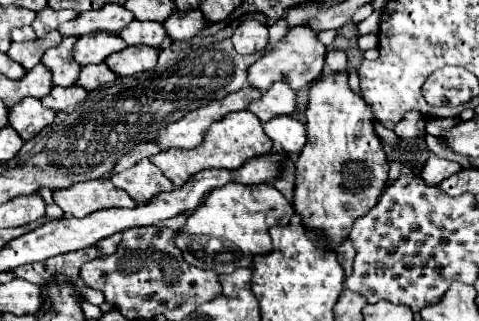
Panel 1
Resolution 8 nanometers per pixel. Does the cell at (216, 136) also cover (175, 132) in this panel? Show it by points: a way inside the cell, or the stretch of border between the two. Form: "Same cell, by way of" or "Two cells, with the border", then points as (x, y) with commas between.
Two cells, with the border (162, 150), (172, 148), (195, 149), (195, 147), (199, 147), (203, 143), (203, 139), (213, 123), (220, 121), (229, 113), (248, 110)

